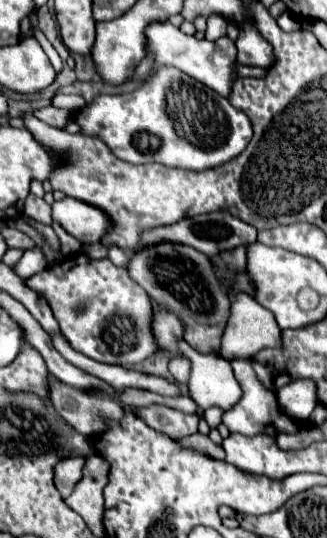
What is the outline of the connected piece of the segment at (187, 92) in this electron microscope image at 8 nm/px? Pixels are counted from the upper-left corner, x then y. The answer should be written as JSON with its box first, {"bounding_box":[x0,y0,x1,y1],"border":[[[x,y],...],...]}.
{"bounding_box":[76,67,252,171],"border":[[[160,67],[132,93],[97,96],[76,115],[76,121],[82,133],[100,137],[122,161],[156,161],[196,171],[218,167],[238,157],[252,139],[252,123],[244,113],[236,111],[226,97],[176,67]]]}

